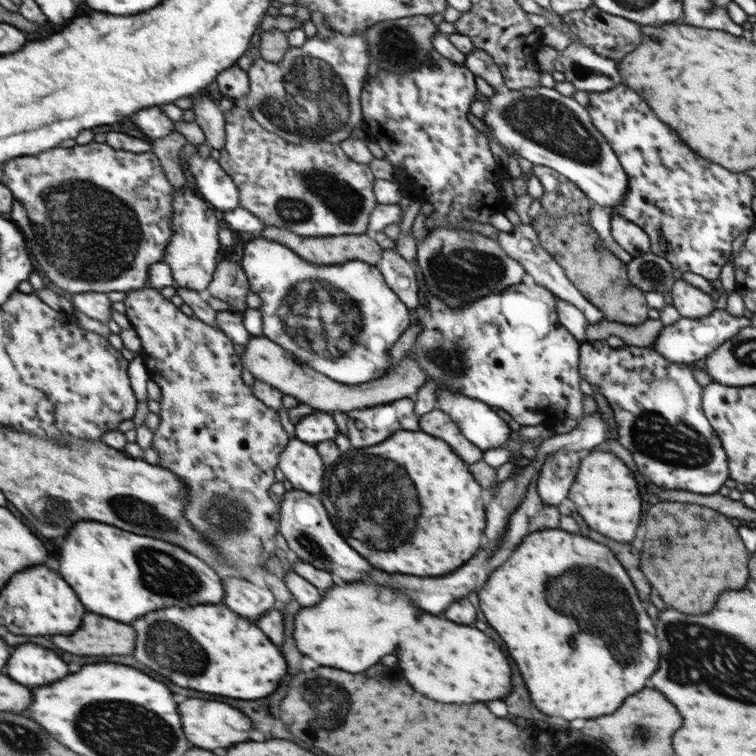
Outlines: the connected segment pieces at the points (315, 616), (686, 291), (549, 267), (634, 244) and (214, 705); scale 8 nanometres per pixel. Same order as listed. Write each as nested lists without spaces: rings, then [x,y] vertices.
[[[334,586],[321,593],[323,596],[315,606],[295,612],[293,640],[297,650],[315,660],[319,666],[331,666],[357,674],[379,662],[381,656],[393,654],[397,634],[403,626],[401,620],[415,618],[419,610],[415,610],[403,594],[399,596],[399,592],[393,592],[387,586]]]
[[[677,276],[669,294],[671,304],[677,309],[679,316],[693,319],[705,317],[713,311],[713,300],[709,294],[691,286]]]
[[[519,223],[513,225],[513,228],[508,232],[497,230],[495,241],[501,244],[501,248],[506,252],[507,256],[517,261],[522,265],[525,272],[533,278],[534,282],[545,288],[548,288],[556,298],[565,300],[569,304],[581,309],[581,313],[585,315],[587,324],[595,324],[603,319],[603,314],[598,311],[581,293],[571,284],[571,281],[564,275],[563,269],[559,267],[552,257],[541,247],[535,230],[530,224]]]
[[[619,213],[610,215],[609,224],[613,240],[631,257],[634,258],[649,252],[650,242],[648,236],[639,226],[627,221]]]
[[[199,698],[183,700],[179,704],[179,718],[183,720],[183,732],[187,732],[187,740],[191,740],[193,746],[203,748],[203,750],[229,748],[235,742],[245,742],[247,732],[251,730],[247,716],[243,716],[239,710],[219,704],[219,702],[207,702]]]

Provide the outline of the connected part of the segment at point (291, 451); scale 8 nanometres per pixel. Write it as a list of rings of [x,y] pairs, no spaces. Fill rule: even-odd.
[[[291,439],[279,456],[279,468],[284,478],[291,483],[291,488],[317,496],[321,492],[321,474],[323,474],[321,459],[321,454],[314,445],[307,444],[306,441]]]

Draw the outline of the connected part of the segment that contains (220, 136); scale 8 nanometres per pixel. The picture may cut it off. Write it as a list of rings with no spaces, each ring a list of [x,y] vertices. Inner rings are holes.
[[[201,96],[191,104],[195,122],[199,125],[205,141],[219,151],[225,143],[224,118],[222,110],[206,96]]]

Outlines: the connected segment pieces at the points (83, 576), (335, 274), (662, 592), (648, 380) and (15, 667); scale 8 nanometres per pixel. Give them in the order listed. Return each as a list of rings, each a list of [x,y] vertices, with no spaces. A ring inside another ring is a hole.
[[[95,520],[77,522],[73,532],[65,538],[61,552],[61,574],[63,578],[75,588],[77,596],[87,604],[91,612],[111,616],[113,620],[133,622],[139,616],[167,606],[195,606],[195,604],[219,604],[223,598],[219,576],[211,570],[211,566],[195,557],[193,553],[185,551],[179,545],[155,537],[141,536],[139,533],[127,532],[122,528],[115,528],[111,524],[101,524]]]
[[[257,235],[242,247],[241,268],[247,276],[251,292],[261,299],[261,305],[257,308],[262,321],[261,335],[293,353],[301,363],[341,384],[355,385],[381,379],[391,366],[391,346],[410,326],[411,311],[385,284],[375,265],[351,260],[339,266],[311,266],[285,246]]]
[[[657,502],[651,506],[653,516],[649,514],[647,532],[643,538],[641,550],[641,570],[647,582],[657,590],[661,600],[671,606],[679,608],[679,612],[703,614],[709,612],[715,604],[715,598],[723,590],[739,590],[743,588],[749,572],[747,572],[747,550],[743,548],[737,530],[727,522],[719,511],[703,505],[679,502]],[[675,534],[681,534],[681,540],[673,540]]]
[[[585,339],[578,364],[579,375],[588,388],[596,387],[612,410],[617,429],[617,442],[629,450],[637,470],[659,488],[683,490],[695,494],[715,494],[730,478],[729,458],[721,440],[704,412],[701,412],[701,387],[693,377],[690,366],[669,362],[653,348],[622,345],[612,348],[605,340]]]
[[[37,644],[19,646],[7,664],[7,672],[13,680],[25,686],[41,686],[57,682],[69,674],[67,662],[53,650],[45,650]]]

